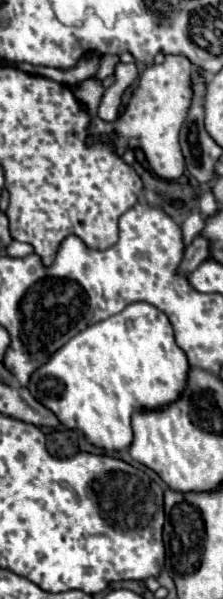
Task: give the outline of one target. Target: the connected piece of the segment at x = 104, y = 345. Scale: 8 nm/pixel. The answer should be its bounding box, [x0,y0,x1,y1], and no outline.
[29,301,189,451]

